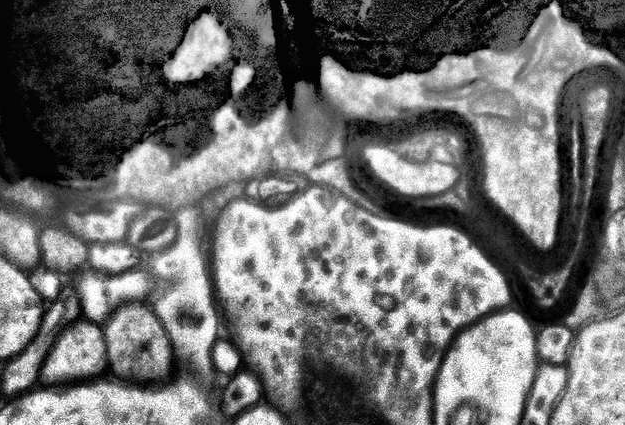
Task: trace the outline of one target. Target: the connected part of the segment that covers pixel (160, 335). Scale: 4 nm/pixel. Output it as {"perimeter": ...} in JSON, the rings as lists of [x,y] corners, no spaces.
{"perimeter":[[[131,303],[116,307],[103,328],[106,336],[107,359],[110,369],[116,377],[123,377],[140,385],[156,385],[166,383],[174,374],[173,366],[177,363],[175,350],[167,336],[167,332],[152,307],[146,303]]]}

